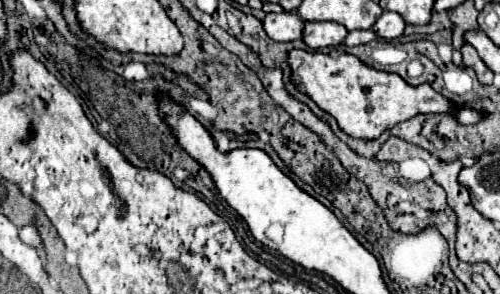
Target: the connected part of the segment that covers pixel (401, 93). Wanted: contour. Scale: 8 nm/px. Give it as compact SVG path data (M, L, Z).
M293 49L289 53L289 63L293 69L291 81L299 87L299 91L307 93L323 111L337 119L339 127L347 135L357 139L375 139L385 129L391 129L393 125L411 119L417 113L453 113L463 125L473 125L481 119L481 113L475 109L455 109L455 105L439 95L431 85L411 87L397 73L385 73L367 67L355 55L341 53L331 57L319 51Z

